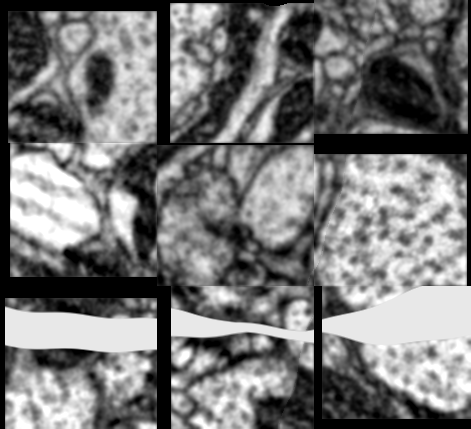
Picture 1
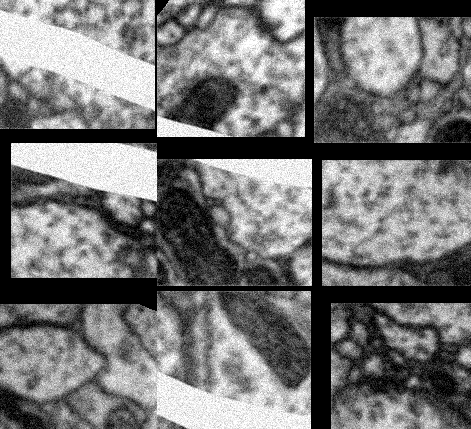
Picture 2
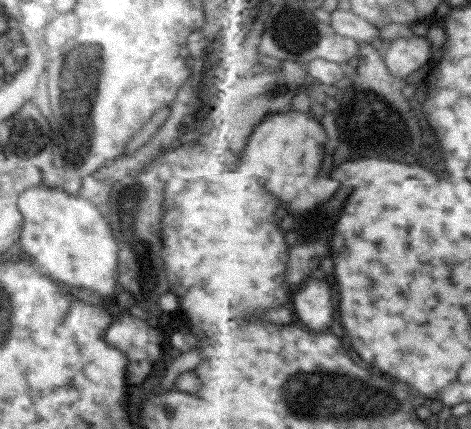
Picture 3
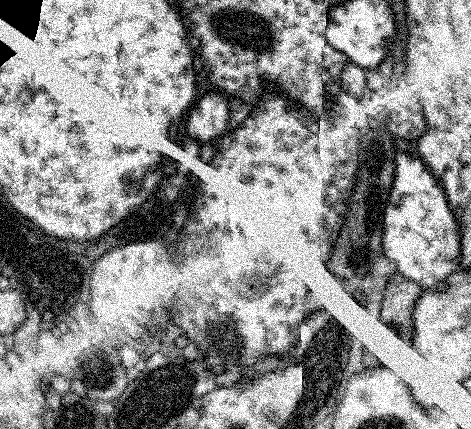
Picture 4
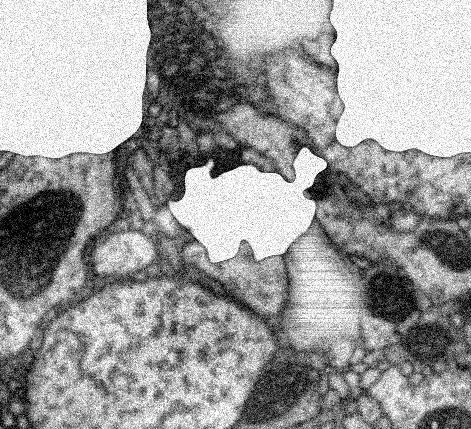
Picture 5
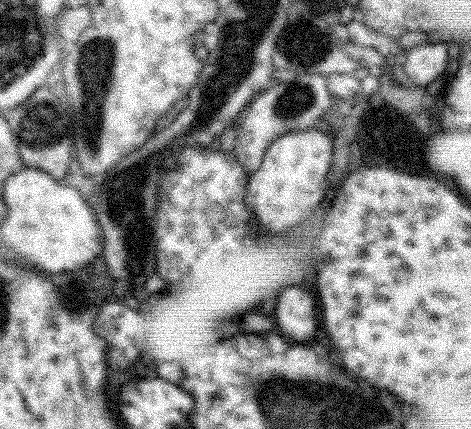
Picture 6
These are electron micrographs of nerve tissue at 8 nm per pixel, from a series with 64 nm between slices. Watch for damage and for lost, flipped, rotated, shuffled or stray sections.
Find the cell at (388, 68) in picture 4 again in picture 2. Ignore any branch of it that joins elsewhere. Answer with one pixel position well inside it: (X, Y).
(359, 334)

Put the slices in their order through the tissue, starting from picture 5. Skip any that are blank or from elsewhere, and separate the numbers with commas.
5, 1, 6, 3, 2, 4

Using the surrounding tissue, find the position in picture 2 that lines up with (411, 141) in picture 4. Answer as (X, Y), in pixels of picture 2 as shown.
(439, 346)

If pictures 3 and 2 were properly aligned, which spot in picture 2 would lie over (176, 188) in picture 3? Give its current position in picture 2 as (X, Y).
(158, 320)

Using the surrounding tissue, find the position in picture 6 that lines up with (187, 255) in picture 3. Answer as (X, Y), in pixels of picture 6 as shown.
(173, 243)

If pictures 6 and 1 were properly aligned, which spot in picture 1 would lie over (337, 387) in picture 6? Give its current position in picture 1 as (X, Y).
(348, 379)

